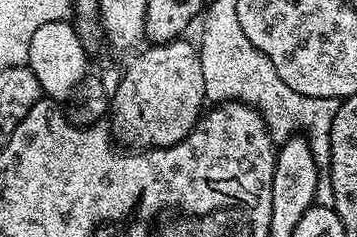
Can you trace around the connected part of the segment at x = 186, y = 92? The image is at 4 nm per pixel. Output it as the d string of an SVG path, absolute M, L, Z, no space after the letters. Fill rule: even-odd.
M181 37L169 43L152 43L128 68L123 68L118 89L110 95L110 127L121 144L139 145L144 149L169 147L185 139L196 127L206 107L204 94L209 94L210 83L204 80L206 66L200 60L197 44L186 40Z

